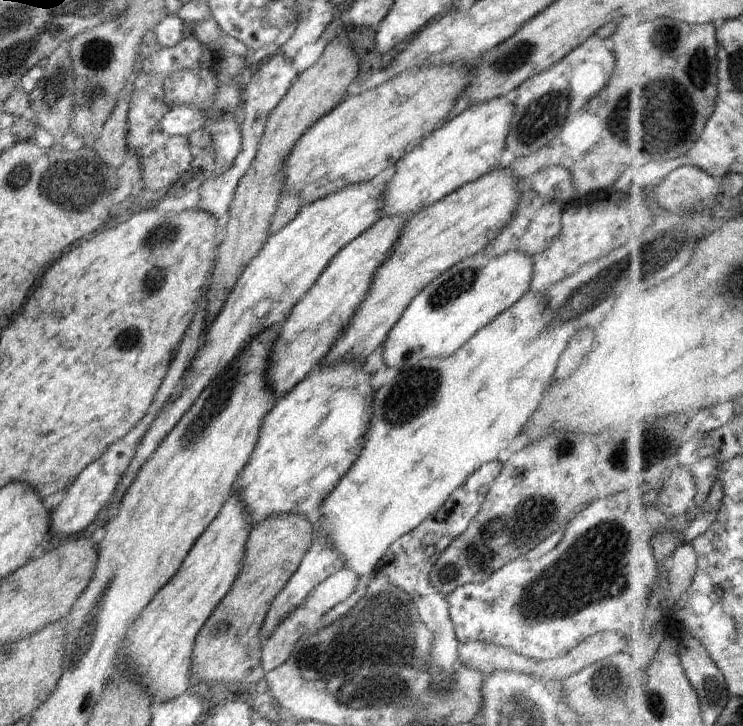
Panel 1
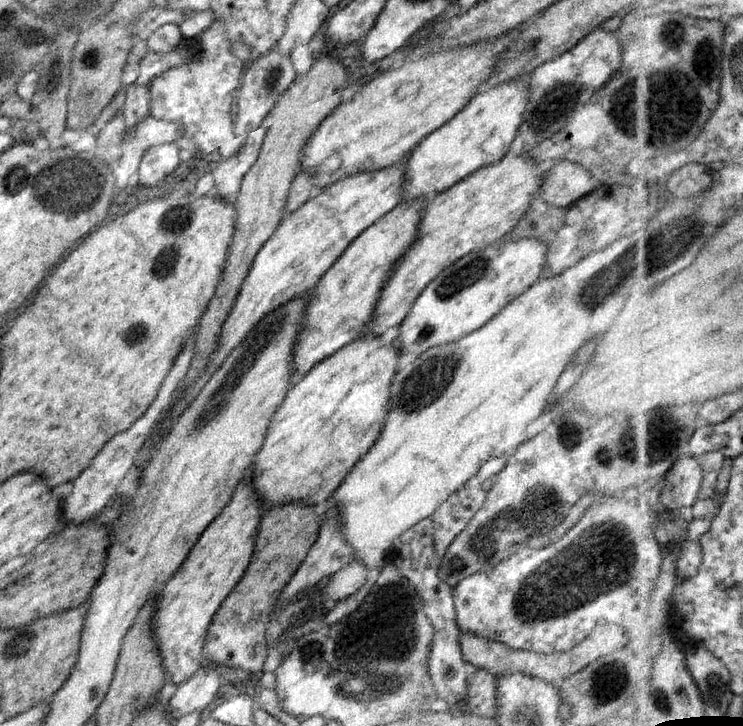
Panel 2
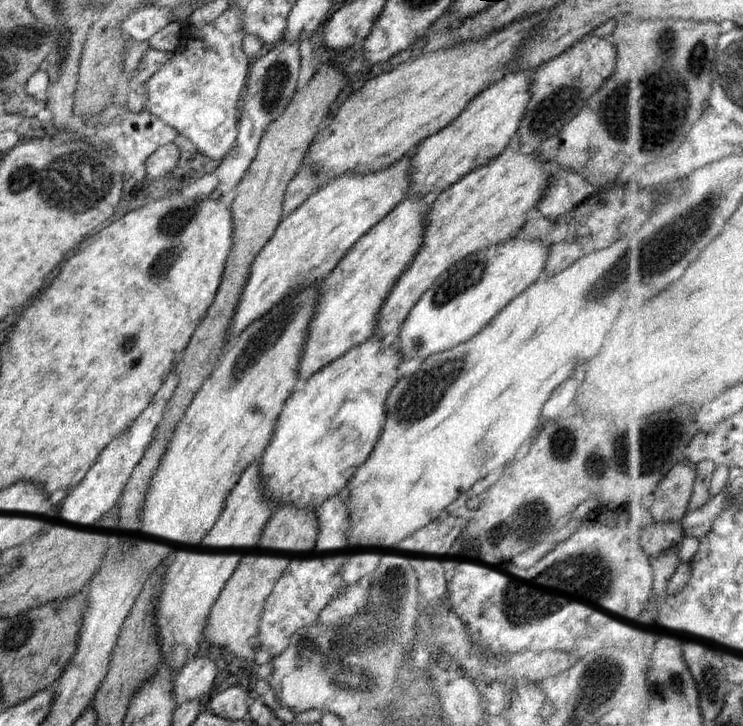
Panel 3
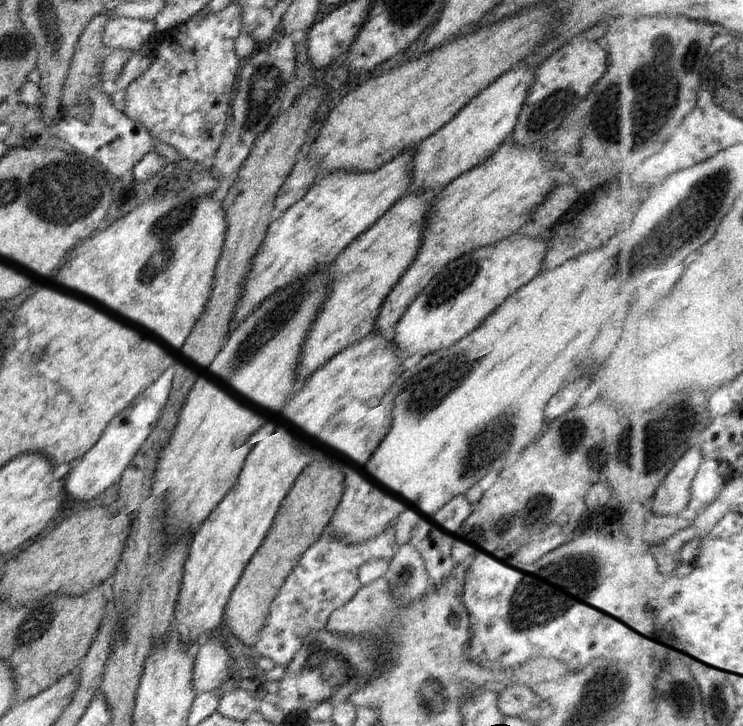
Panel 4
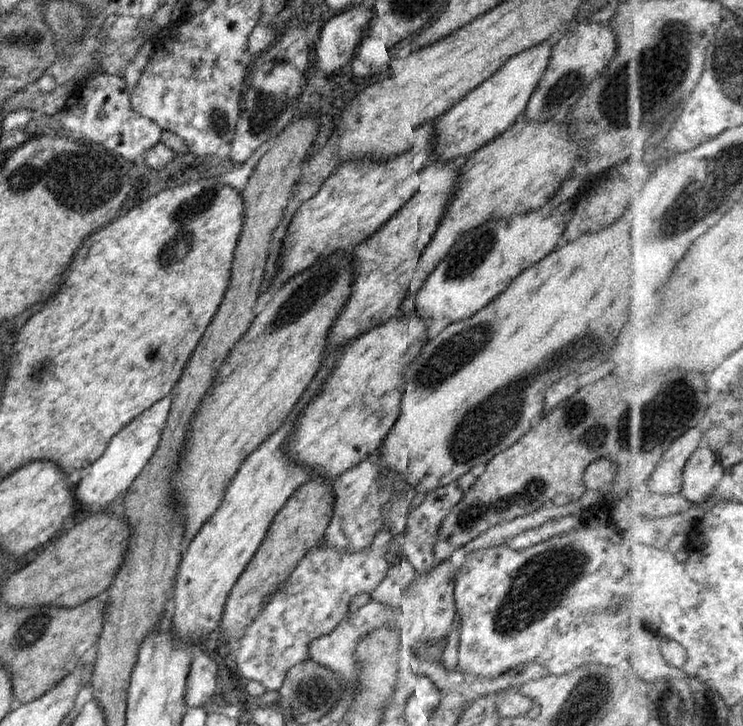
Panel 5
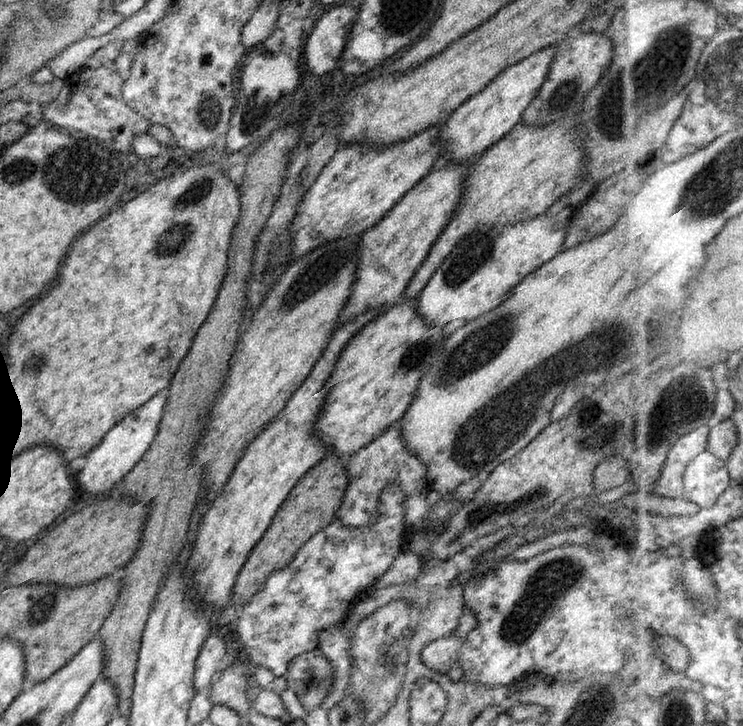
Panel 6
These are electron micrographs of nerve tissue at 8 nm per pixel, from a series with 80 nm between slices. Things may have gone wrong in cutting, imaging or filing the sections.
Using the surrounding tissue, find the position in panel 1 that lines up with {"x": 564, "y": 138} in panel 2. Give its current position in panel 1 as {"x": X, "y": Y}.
{"x": 558, "y": 143}

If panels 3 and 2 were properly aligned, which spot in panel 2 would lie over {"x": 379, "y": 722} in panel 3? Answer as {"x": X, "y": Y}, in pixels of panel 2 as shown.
{"x": 383, "y": 725}

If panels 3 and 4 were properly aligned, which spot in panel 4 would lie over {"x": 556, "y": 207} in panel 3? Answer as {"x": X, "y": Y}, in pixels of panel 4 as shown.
{"x": 546, "y": 213}

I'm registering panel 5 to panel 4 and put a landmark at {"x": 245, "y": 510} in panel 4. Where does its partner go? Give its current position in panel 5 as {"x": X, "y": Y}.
{"x": 231, "y": 537}

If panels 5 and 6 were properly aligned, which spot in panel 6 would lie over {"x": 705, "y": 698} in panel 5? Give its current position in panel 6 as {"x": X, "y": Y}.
{"x": 712, "y": 703}

